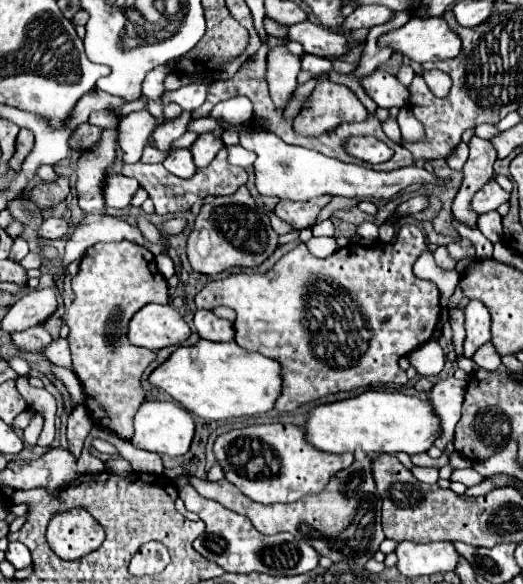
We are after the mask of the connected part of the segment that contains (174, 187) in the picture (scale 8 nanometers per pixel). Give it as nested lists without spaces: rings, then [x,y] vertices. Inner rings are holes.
[[[222,149],[214,161],[204,167],[204,169],[196,169],[196,173],[190,179],[182,179],[176,177],[172,173],[168,173],[164,169],[164,165],[144,165],[144,163],[134,163],[134,165],[124,165],[122,173],[126,177],[134,177],[140,187],[144,187],[150,195],[150,199],[154,201],[156,207],[156,215],[170,215],[170,213],[180,213],[180,211],[188,211],[196,201],[212,197],[212,195],[232,195],[240,185],[246,183],[246,171],[240,167],[234,167],[226,161],[226,149]]]

